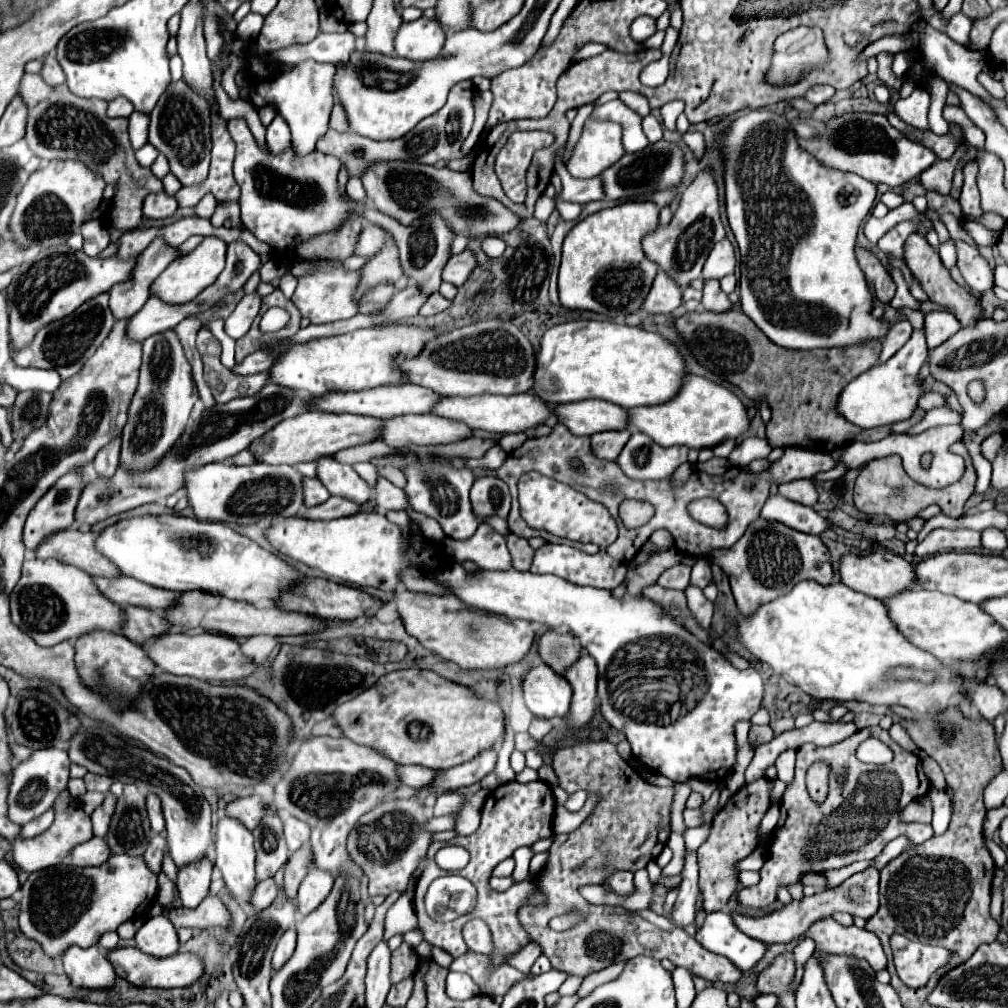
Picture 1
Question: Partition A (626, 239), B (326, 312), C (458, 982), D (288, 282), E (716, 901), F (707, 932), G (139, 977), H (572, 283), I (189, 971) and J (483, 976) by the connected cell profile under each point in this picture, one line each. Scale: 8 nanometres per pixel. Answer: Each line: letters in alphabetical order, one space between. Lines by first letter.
A H
B
C
D
E
F
G I
J

